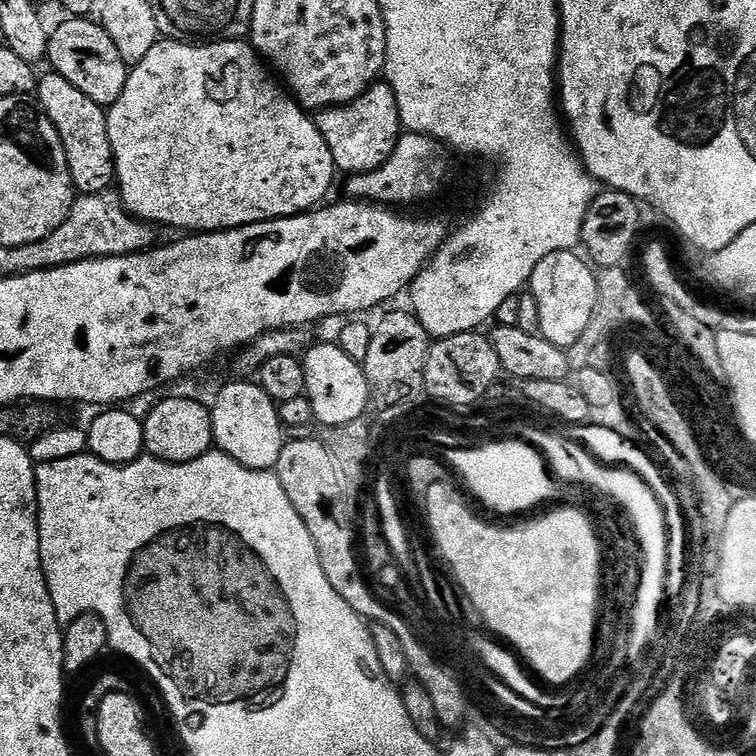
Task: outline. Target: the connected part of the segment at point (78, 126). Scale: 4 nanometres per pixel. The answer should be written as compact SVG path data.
M51 70L39 77L35 99L40 111L50 118L54 130L58 130L58 138L62 138L62 146L66 150L66 162L70 166L70 178L80 196L93 196L109 191L117 183L116 159L110 146L110 130L105 105L94 102L94 98L86 98L74 82L66 82L62 74Z

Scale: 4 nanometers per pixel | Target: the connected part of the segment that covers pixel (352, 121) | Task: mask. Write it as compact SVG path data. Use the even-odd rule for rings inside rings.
M386 82L373 84L354 102L341 108L325 108L315 121L322 138L326 138L326 146L330 146L330 154L334 154L337 169L344 174L378 170L378 166L394 154L394 146L398 146L402 135L396 95Z

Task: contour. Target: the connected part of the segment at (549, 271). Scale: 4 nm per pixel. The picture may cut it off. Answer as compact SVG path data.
M575 251L555 252L542 258L530 281L530 295L538 302L540 335L554 346L567 350L590 326L600 302L600 291L593 265Z

